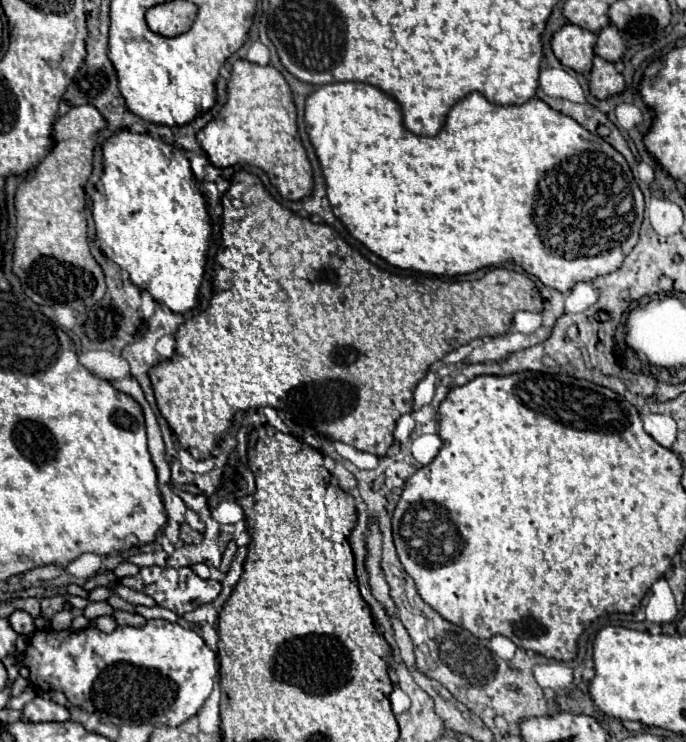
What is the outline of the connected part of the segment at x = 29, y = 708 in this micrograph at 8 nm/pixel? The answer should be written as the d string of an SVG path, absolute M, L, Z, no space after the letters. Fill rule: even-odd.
M36 696L22 710L22 720L26 722L68 722L70 712L66 706L52 702L46 696Z

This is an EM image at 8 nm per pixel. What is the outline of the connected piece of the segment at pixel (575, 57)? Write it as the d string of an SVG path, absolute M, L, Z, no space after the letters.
M564 24L558 32L554 32L550 46L556 58L562 62L562 66L572 68L576 74L588 76L592 68L594 42L596 34L592 34L590 30L574 24Z

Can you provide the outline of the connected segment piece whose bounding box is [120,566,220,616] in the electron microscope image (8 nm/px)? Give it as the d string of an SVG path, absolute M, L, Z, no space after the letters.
M160 566L140 568L140 572L136 576L122 578L120 584L152 596L160 608L168 608L168 610L176 612L178 616L190 612L192 608L196 608L200 604L212 602L218 596L218 592L220 592L220 582L216 582L216 580L202 580L190 568L168 568L168 566L166 568L160 568Z

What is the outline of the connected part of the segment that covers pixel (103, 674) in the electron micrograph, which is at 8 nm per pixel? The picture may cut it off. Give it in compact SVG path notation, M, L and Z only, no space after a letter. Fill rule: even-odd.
M148 620L144 626L118 626L114 632L110 634L104 634L100 632L98 628L86 628L86 630L80 630L80 632L74 632L74 630L64 630L64 632L56 632L52 628L42 628L42 630L36 630L30 640L28 640L28 648L26 648L26 668L30 670L30 682L34 686L40 686L44 692L48 690L60 690L66 694L66 698L92 712L92 714L98 714L102 722L106 724L116 724L116 726L122 726L122 724L152 724L152 726L180 726L182 722L190 720L192 716L198 714L198 710L202 708L202 704L206 702L206 698L212 694L212 688L214 688L214 678L218 674L216 670L216 654L206 646L206 642L190 628L184 628L180 624L172 624L168 620Z

